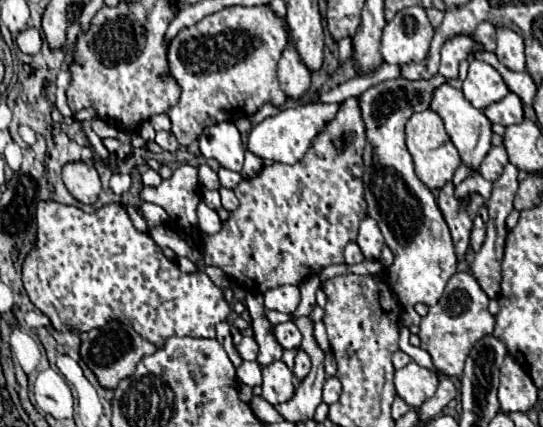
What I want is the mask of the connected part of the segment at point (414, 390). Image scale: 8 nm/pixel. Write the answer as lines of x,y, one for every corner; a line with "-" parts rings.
408,363
408,367
396,371
394,385
398,395
410,405
420,407
424,399
430,399
438,387
438,375
426,367
420,367
418,363

